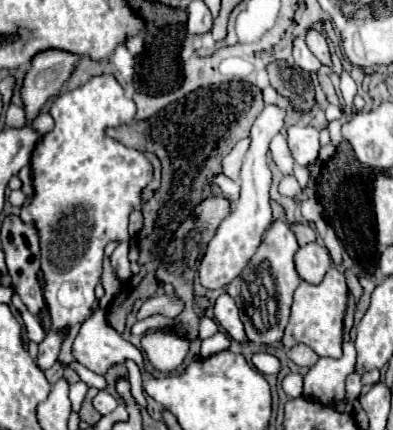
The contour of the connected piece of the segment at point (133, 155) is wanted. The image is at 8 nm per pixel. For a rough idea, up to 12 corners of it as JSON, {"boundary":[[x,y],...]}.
{"boundary":[[110,75],[62,93],[32,151],[52,329],[96,303],[104,247],[152,181],[106,135],[136,105]]}

